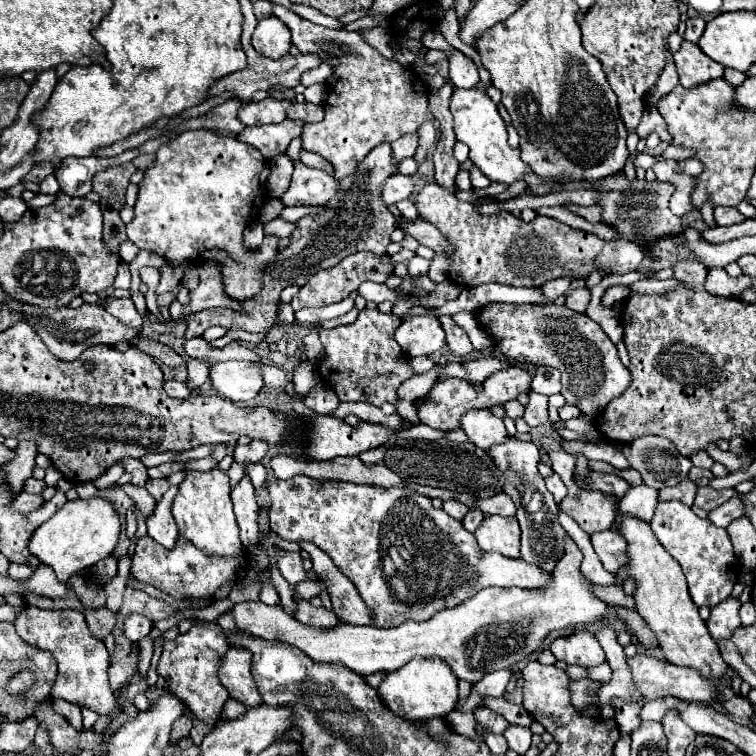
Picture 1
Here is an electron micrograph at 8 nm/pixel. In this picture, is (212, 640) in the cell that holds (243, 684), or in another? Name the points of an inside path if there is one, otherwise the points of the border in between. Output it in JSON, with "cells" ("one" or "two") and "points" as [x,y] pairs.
{"cells":"two","points":[[229,699],[227,689],[223,686],[223,684],[221,684],[219,678],[219,670],[221,667],[221,660],[224,657],[226,657],[230,647]]}

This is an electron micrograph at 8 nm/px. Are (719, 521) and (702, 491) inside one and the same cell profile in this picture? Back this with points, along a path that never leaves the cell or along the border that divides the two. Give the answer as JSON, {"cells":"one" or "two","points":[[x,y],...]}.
{"cells":"two","points":[[709,512],[711,510],[714,510],[715,508],[718,508],[719,506],[721,506],[721,504],[728,502],[736,493]]}

